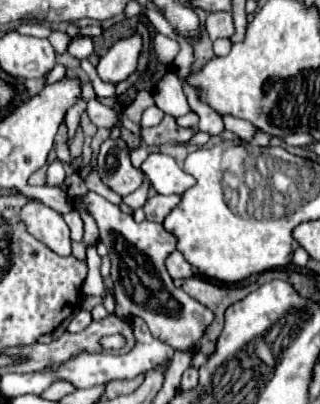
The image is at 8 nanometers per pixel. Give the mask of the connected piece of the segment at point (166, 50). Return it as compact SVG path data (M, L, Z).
M155 34L155 52L161 64L169 64L173 62L173 58L179 54L179 42L165 36L165 34Z

